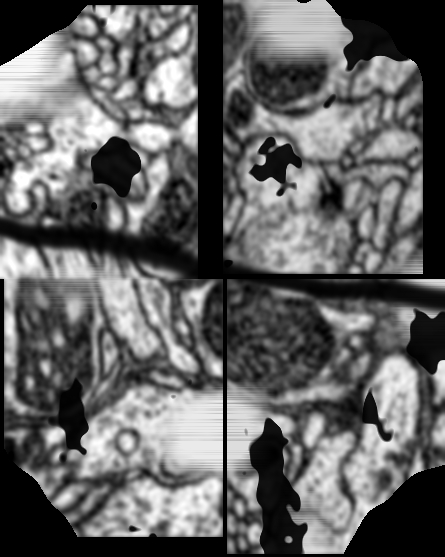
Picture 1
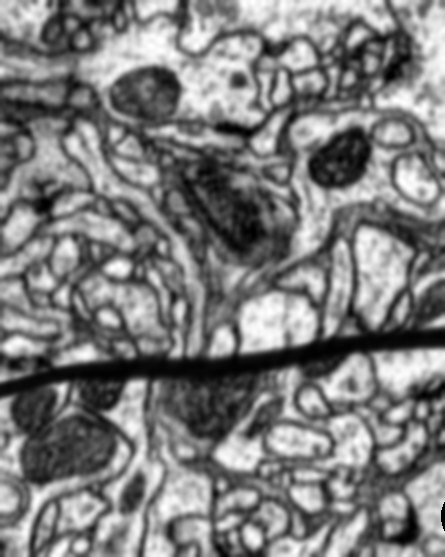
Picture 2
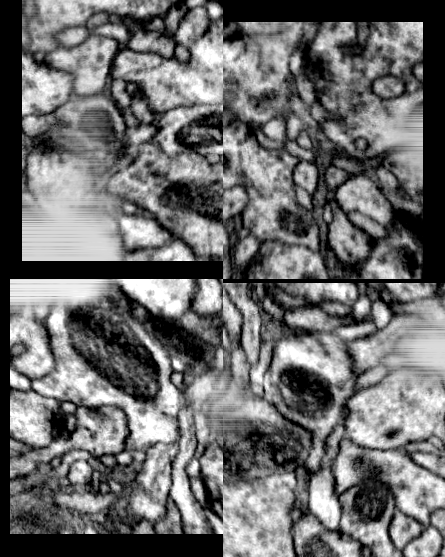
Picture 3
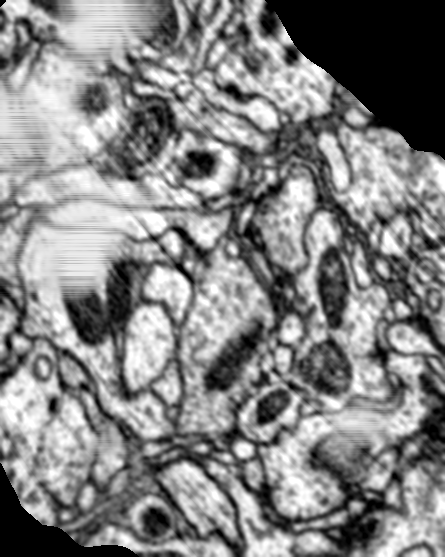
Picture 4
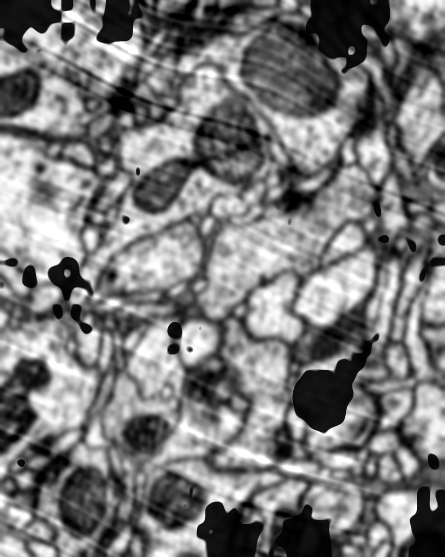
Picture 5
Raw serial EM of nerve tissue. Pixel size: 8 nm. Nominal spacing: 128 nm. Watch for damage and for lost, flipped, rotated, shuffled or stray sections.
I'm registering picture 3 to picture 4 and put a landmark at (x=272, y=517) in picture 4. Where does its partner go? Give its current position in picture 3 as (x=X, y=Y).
(x=101, y=78)

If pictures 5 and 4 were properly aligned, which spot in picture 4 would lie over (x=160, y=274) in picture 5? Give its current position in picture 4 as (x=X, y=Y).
(x=264, y=226)

